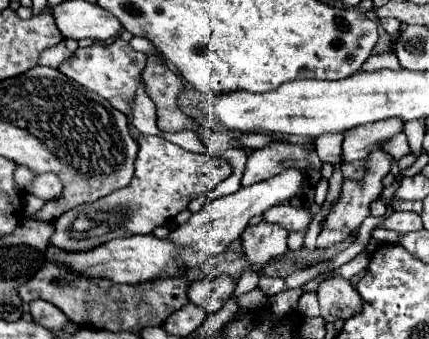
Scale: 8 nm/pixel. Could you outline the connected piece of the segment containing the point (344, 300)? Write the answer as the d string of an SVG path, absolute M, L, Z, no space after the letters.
M330 275L322 279L316 295L320 303L320 315L328 323L334 323L338 319L348 319L362 307L358 291L350 285L348 279L340 275Z

